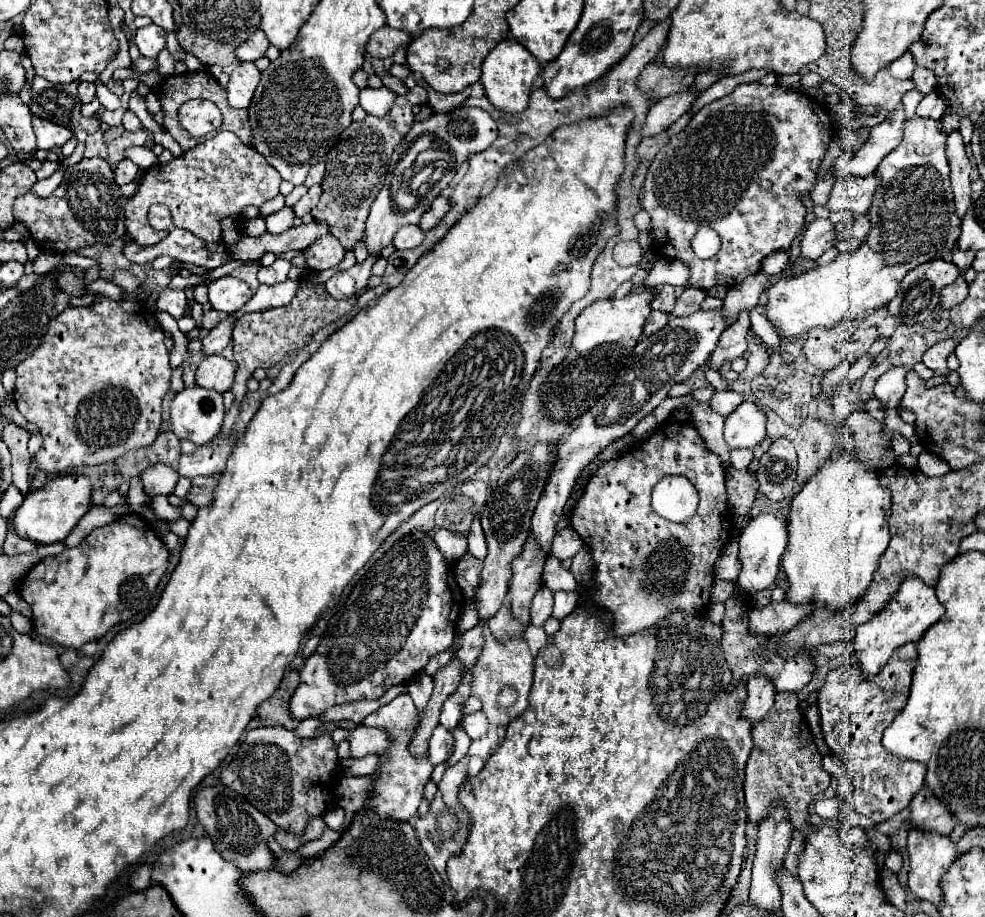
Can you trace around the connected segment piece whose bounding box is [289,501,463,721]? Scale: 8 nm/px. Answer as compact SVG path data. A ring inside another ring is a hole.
M431 501L413 513L345 587L321 643L305 661L301 683L291 695L289 709L295 721L321 715L345 701L381 699L387 689L409 681L433 655L451 647L463 593L453 581L451 563L441 557L431 537L437 505Z

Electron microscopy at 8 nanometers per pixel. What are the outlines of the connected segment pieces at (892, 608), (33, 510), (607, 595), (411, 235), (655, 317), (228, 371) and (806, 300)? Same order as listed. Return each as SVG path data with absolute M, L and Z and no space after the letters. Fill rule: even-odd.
M917 577L905 579L901 583L899 591L895 593L895 597L885 607L885 611L881 611L875 619L871 619L869 623L865 623L857 629L855 649L857 649L857 659L863 669L865 679L875 677L881 671L881 667L889 661L889 657L893 655L893 651L897 647L901 647L905 643L917 643L921 639L921 635L943 617L943 611L945 611L945 607L939 603L933 587L927 587Z
M63 475L51 479L45 487L33 489L25 495L25 501L13 513L13 531L39 545L63 541L69 531L77 525L77 521L89 511L91 505L91 483L83 475Z
M663 423L663 425L659 425L657 431L653 431L645 441L641 441L639 447L635 447L633 451L629 451L629 453L625 453L625 455L621 455L621 457L617 457L617 459L605 461L605 463L597 469L597 473L589 479L583 497L579 499L577 507L573 509L571 525L573 525L573 529L575 529L579 535L587 535L585 541L587 541L589 549L593 551L593 561L595 561L593 585L587 589L587 595L589 595L589 599L591 599L595 605L607 609L607 611L613 615L613 635L617 635L617 637L627 637L627 635L631 635L631 633L643 631L643 629L655 625L659 619L665 619L669 613L675 613L675 611L681 611L681 613L687 615L687 617L693 617L695 613L703 613L703 609L709 607L709 603L711 603L709 599L711 599L711 587L713 587L713 565L715 565L717 557L721 555L721 551L723 551L723 547L725 547L725 543L727 543L727 539L729 539L729 533L731 533L729 527L733 527L733 517L731 517L731 511L729 511L729 505L727 505L725 469L723 469L723 463L721 463L721 459L719 459L715 453L711 453L711 451L705 447L705 441L701 439L701 435L695 431L695 427L693 427L691 423ZM667 475L685 475L687 479L691 479L691 483L693 483L695 489L699 491L701 501L699 501L697 513L695 513L689 521L685 521L685 523L671 523L671 521L659 517L659 515L651 509L649 495L651 495L655 483L661 481L661 479L667 477Z
M411 225L411 227L401 227L401 231L395 233L393 245L395 249L413 249L421 245L423 239L425 239L425 231L419 225Z
M651 311L649 319L645 321L645 327L643 327L643 337L647 335L653 335L655 331L661 331L669 321L669 315L663 313L663 311Z
M211 355L211 357L203 359L203 363L199 365L199 369L195 373L199 387L215 389L219 393L225 393L231 389L233 377L235 377L235 363L227 361L221 355Z
M913 117L905 121L901 143L883 157L883 163L875 171L875 177L881 181L881 185L879 191L875 191L873 203L869 207L871 231L867 239L863 239L857 255L851 255L851 267L815 267L801 277L781 279L769 289L769 301L763 315L773 325L777 335L783 341L799 341L807 335L809 329L831 329L837 327L845 317L859 319L863 315L871 315L873 311L885 307L897 295L899 283L903 281L907 271L931 259L947 259L961 233L961 219L955 215L949 171L947 135L941 133L941 121L923 117Z

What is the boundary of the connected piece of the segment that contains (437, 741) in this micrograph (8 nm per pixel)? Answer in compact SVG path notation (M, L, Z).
M437 725L431 737L431 747L427 751L427 757L431 759L433 765L441 765L451 757L451 753L453 753L453 737L443 725Z

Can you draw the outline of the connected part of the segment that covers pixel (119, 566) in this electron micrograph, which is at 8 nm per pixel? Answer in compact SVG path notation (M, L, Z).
M125 515L125 517L119 517L117 521L113 521L113 523L107 525L107 527L93 529L79 545L67 547L67 551L63 551L63 553L59 553L59 555L55 555L55 557L45 557L45 559L41 559L41 561L25 575L25 579L23 579L21 587L19 587L19 593L21 593L21 597L29 603L29 607L33 609L33 625L35 625L35 629L37 629L39 635L43 635L43 637L47 637L47 639L51 639L51 641L55 641L55 643L59 643L59 645L63 645L63 647L79 649L79 647L83 647L83 645L89 643L89 641L101 639L113 625L117 625L117 623L121 623L121 621L127 621L127 619L131 619L131 617L137 615L137 613L143 613L143 611L149 607L149 603L151 603L151 599L153 599L153 593L155 593L155 589L157 589L161 577L165 575L167 567L169 567L169 549L167 549L165 543L159 539L159 535L157 535L149 525L145 525L145 521L141 521L139 517L135 517L135 515Z

